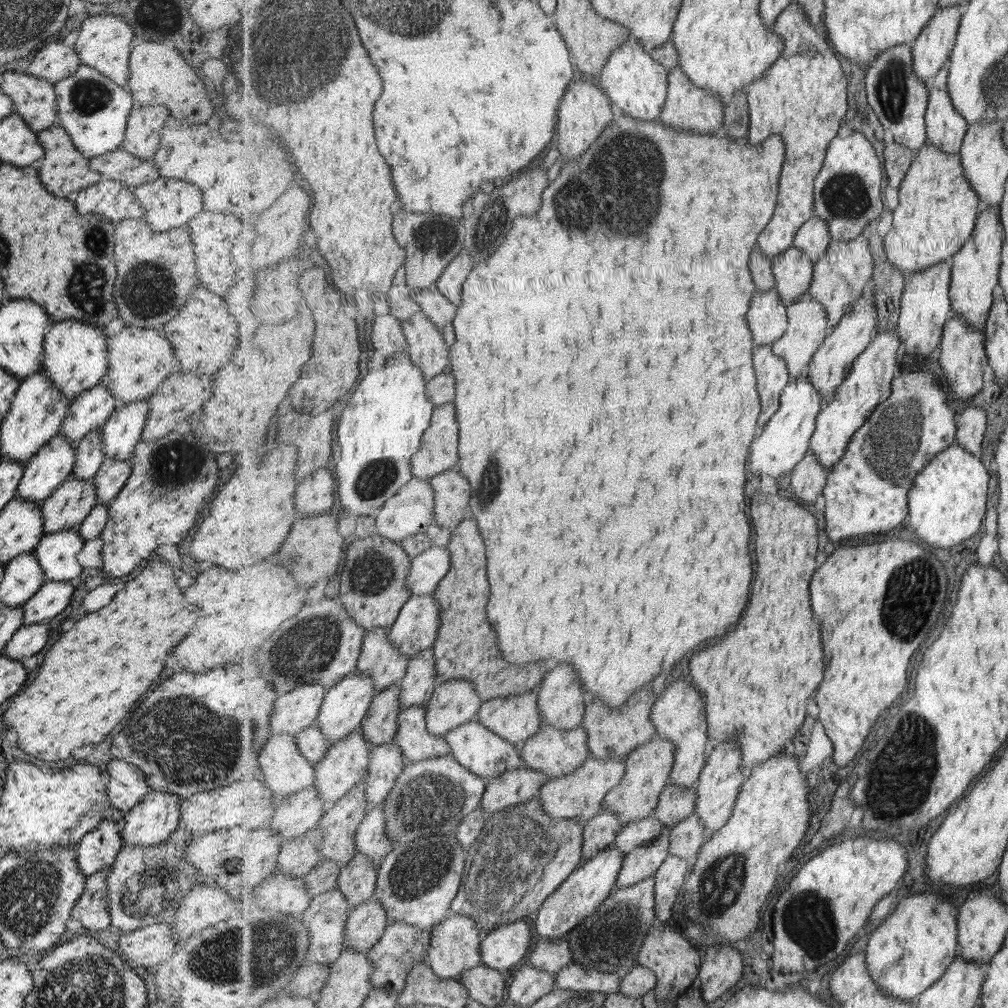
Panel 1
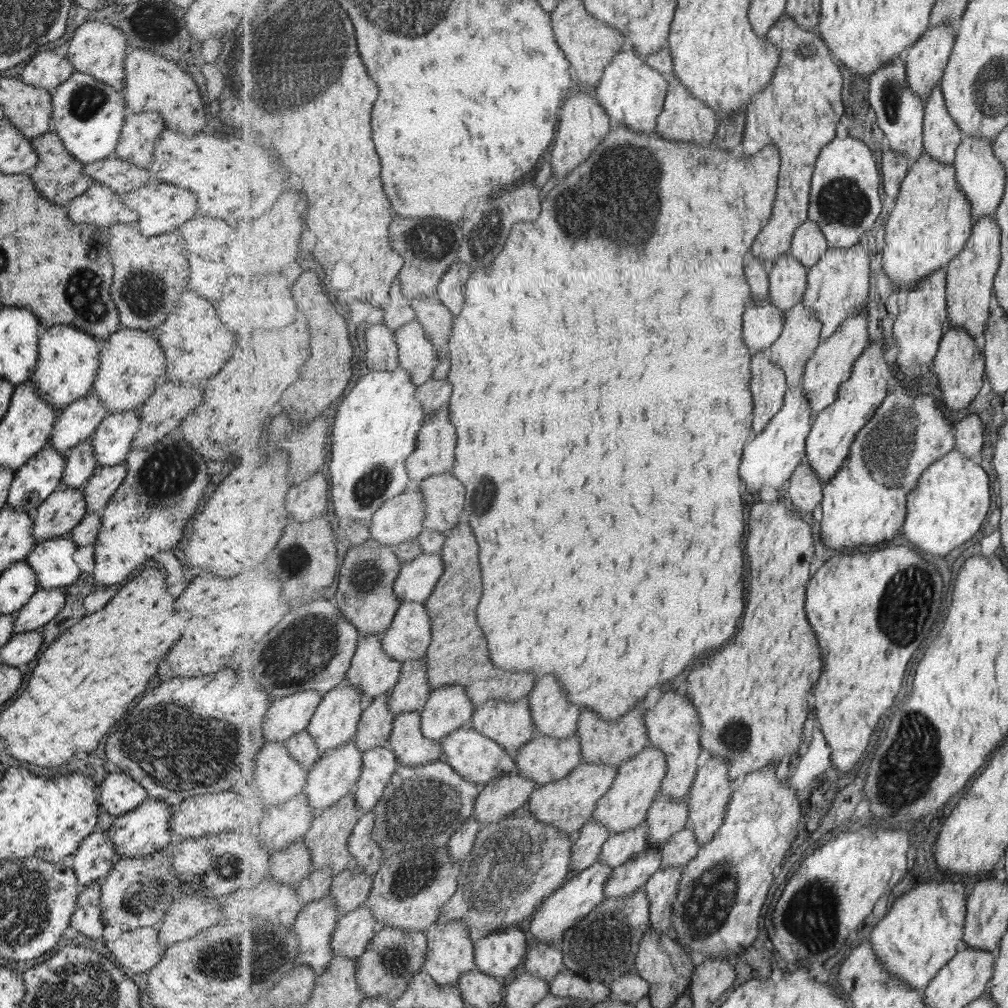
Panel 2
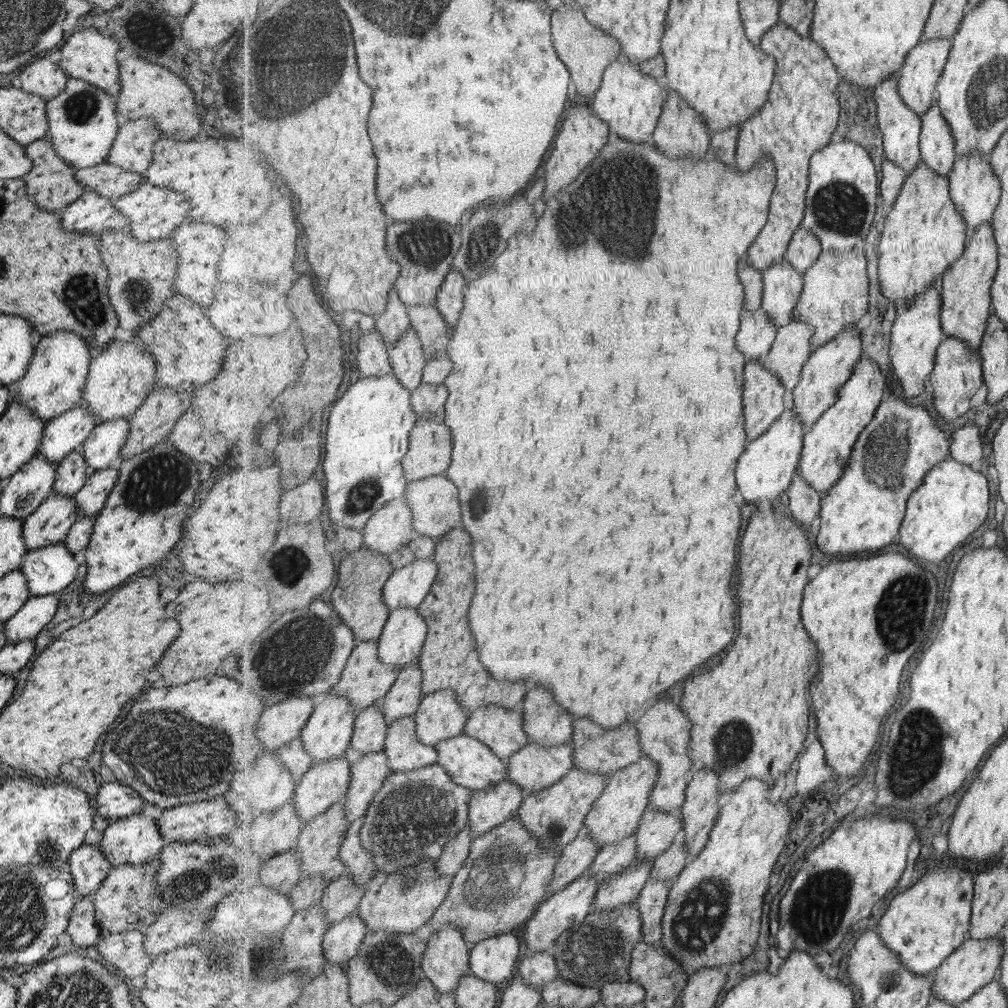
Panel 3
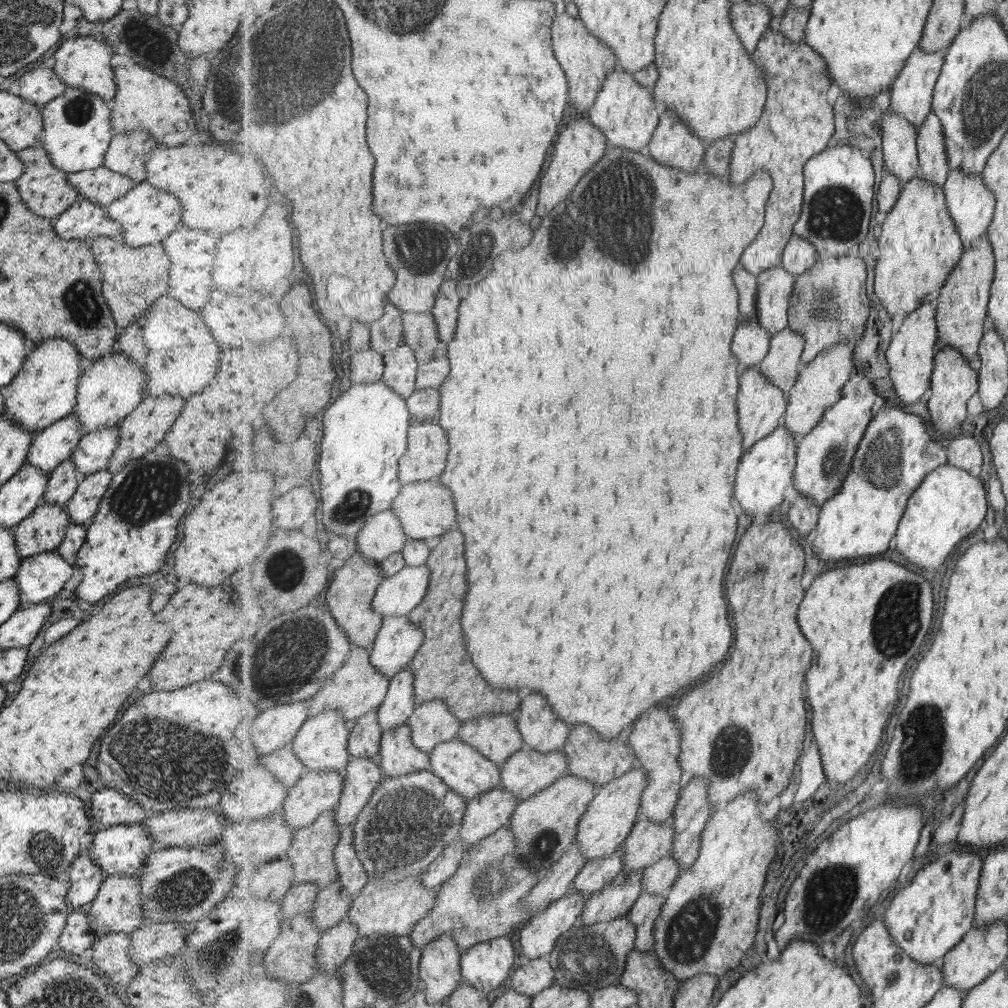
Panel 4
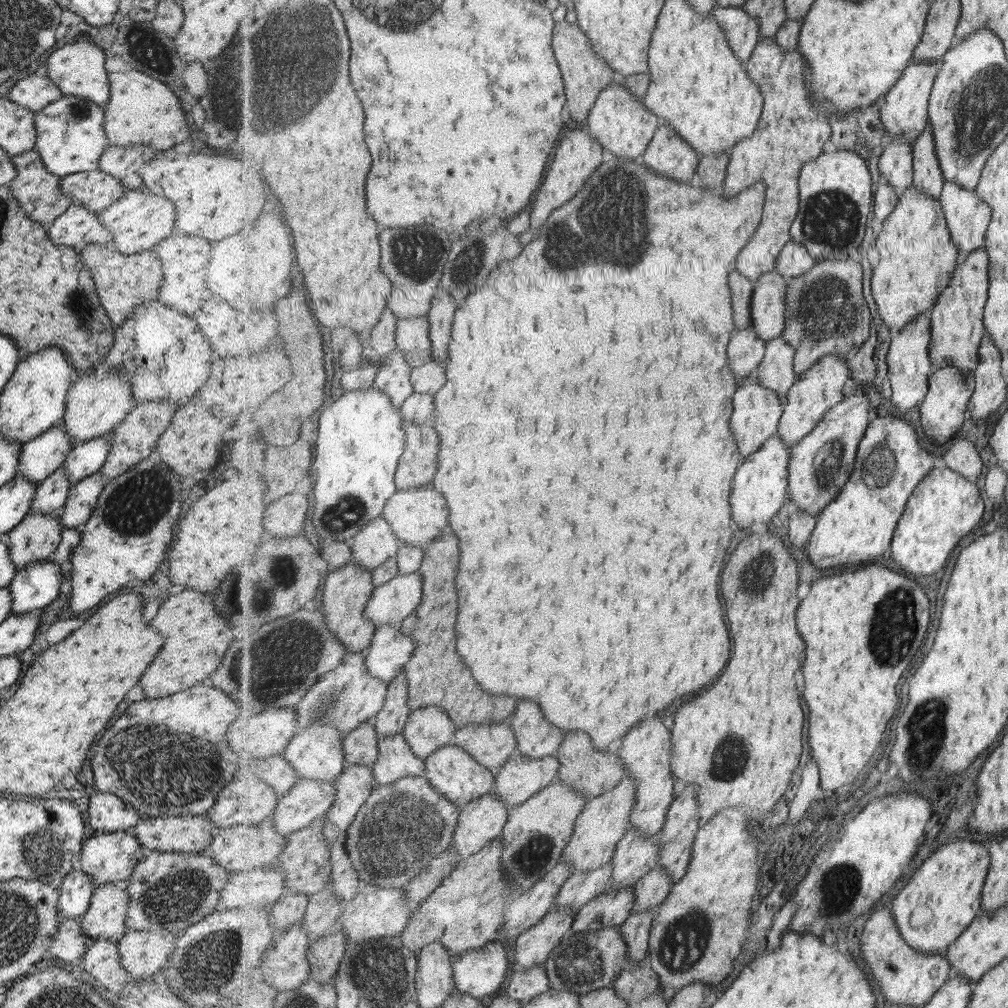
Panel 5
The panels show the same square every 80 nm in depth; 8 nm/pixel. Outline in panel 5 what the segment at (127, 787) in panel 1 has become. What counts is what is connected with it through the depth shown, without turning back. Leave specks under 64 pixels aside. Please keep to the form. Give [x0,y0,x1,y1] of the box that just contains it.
[87,792,142,833]

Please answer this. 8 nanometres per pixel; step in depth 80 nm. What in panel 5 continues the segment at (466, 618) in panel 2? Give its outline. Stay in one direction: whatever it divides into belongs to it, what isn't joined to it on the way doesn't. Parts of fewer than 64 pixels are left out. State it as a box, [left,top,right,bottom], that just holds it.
[401,530,520,728]

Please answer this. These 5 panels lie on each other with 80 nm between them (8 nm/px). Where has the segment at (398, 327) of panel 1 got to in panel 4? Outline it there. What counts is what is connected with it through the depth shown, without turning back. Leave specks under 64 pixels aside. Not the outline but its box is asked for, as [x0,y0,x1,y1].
[351,344,386,384]

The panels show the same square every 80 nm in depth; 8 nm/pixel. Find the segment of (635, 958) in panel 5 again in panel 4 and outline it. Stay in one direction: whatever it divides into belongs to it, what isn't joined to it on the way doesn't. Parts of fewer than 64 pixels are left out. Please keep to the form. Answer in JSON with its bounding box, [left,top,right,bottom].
[628,891,666,951]

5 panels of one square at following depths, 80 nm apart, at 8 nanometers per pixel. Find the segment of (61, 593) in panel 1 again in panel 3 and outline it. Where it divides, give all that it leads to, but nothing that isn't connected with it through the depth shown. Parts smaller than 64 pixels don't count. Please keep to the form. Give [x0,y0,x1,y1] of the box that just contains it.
[4,593,59,643]

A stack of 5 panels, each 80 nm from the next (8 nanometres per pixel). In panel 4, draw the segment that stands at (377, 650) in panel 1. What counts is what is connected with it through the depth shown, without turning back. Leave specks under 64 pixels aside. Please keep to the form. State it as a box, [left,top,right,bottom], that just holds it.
[308,646,391,725]

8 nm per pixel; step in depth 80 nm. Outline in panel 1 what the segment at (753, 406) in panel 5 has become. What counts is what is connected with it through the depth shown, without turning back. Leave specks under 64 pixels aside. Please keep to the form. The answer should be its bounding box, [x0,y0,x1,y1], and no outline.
[754,345,791,426]

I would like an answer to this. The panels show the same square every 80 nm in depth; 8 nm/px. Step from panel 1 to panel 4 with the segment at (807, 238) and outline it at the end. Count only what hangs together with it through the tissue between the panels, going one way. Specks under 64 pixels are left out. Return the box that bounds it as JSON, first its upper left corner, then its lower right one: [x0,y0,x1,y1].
[781,234,817,276]

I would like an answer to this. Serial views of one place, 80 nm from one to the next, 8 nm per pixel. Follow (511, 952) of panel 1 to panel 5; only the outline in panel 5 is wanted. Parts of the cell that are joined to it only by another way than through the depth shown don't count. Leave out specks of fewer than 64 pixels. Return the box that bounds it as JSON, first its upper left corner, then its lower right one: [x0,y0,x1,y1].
[453,939,509,999]

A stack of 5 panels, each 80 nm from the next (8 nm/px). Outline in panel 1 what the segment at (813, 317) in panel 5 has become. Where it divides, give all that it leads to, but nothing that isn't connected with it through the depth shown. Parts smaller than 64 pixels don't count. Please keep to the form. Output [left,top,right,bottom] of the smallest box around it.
[809,235,875,333]

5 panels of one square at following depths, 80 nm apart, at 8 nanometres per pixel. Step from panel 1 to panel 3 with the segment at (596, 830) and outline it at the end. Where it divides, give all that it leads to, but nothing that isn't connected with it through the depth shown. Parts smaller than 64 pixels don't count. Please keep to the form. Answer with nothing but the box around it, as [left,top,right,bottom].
[545,824,599,900]

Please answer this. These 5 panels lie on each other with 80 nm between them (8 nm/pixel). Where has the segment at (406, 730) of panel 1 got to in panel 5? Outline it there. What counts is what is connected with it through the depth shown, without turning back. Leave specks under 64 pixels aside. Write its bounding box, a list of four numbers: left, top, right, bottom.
[373,734,426,785]

